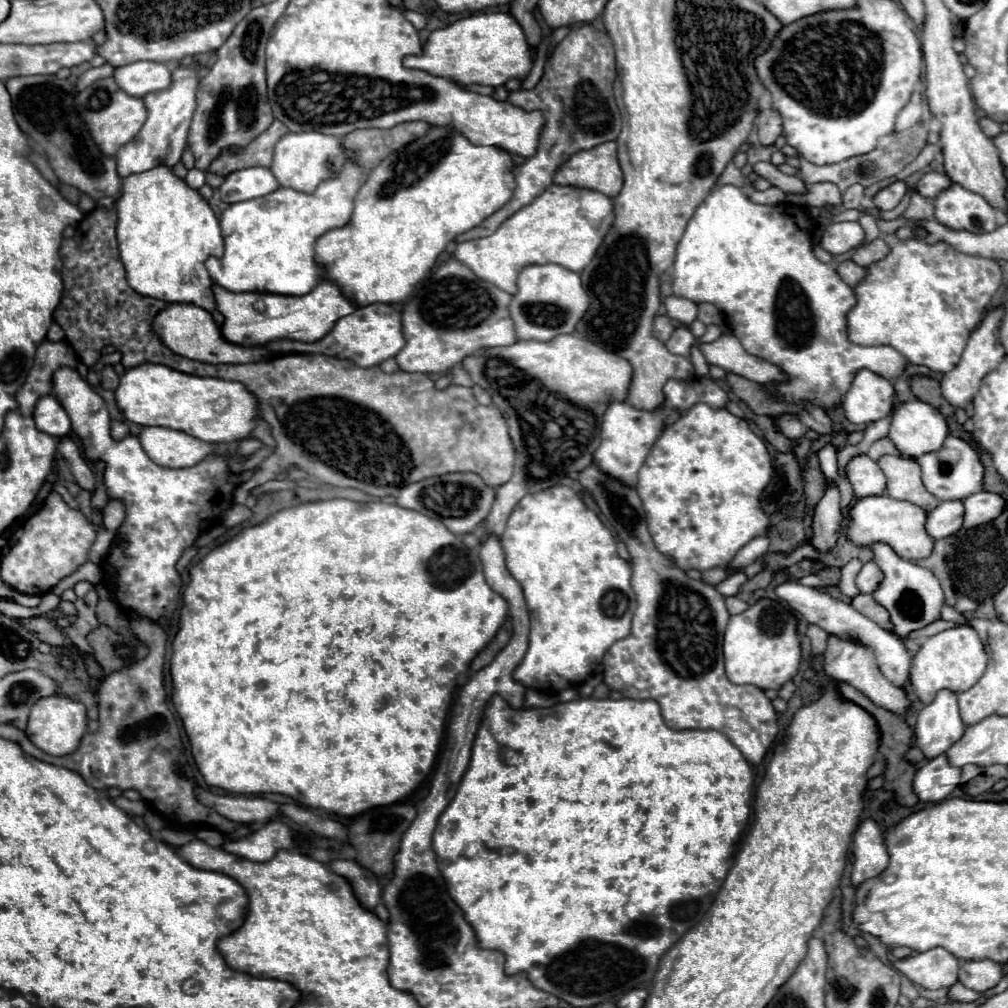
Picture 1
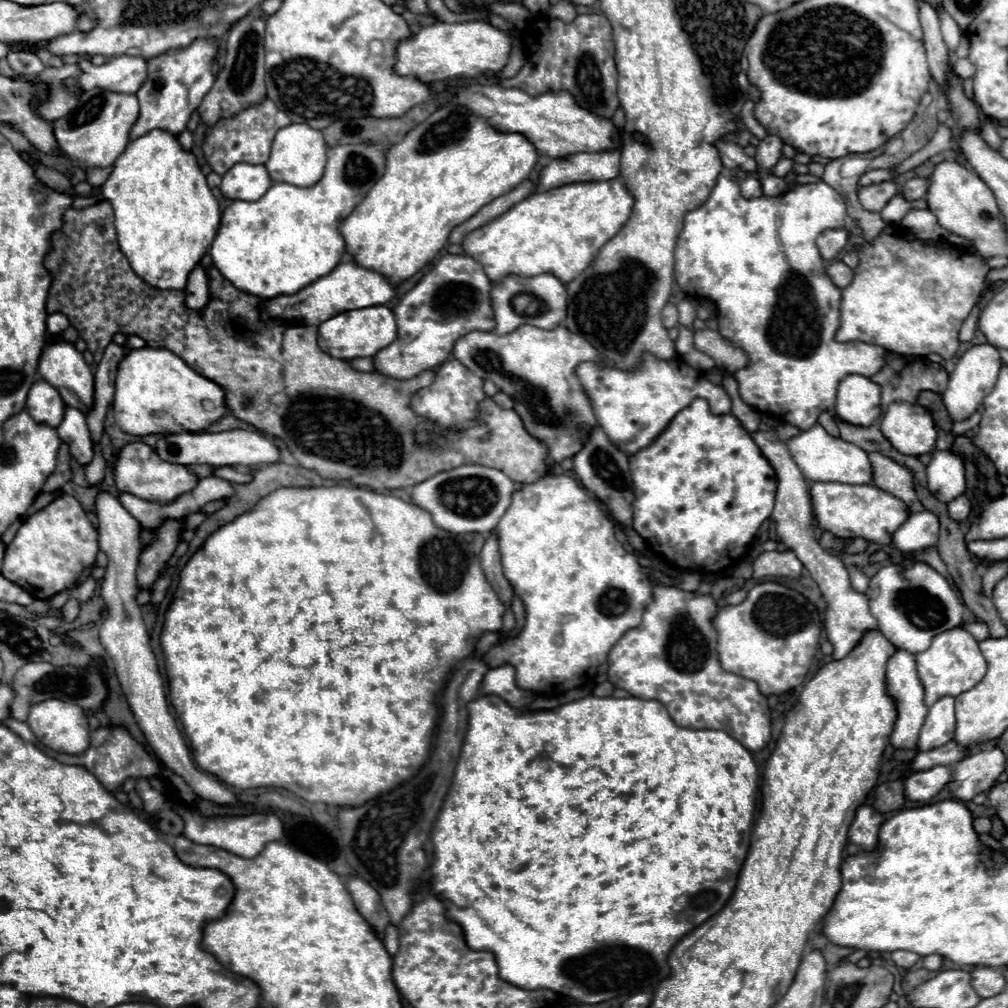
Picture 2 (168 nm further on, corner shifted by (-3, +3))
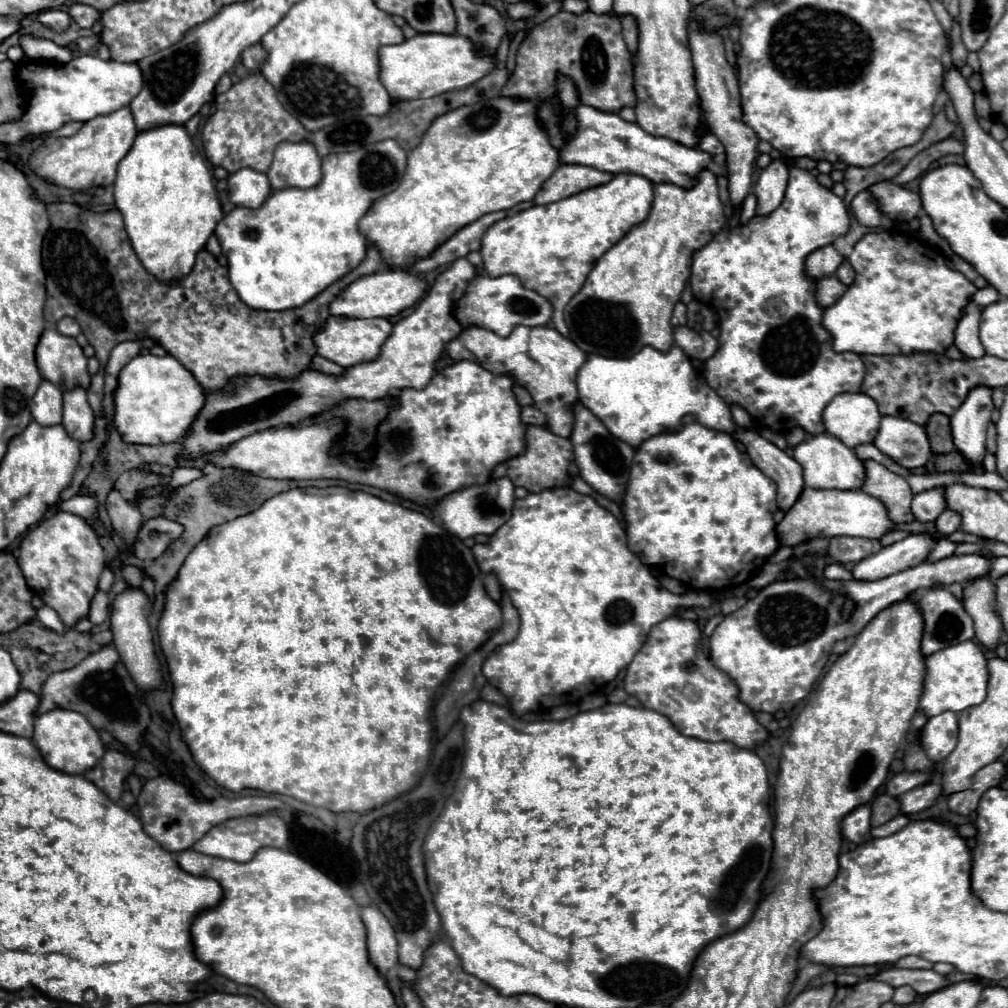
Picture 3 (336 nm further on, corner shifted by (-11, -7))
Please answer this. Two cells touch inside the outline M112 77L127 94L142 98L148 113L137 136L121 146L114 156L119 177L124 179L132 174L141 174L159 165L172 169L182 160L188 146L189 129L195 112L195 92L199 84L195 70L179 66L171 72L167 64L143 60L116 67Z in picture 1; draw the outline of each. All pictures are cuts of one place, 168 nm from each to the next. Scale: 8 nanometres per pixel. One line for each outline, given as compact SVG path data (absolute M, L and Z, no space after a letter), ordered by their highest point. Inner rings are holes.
M143 60L116 67L112 77L127 94L143 98L150 93L169 88L172 75L173 72L167 64Z
M175 68L172 75L172 83L169 88L161 92L153 92L144 96L143 102L147 108L148 116L137 136L119 148L116 156L116 167L119 177L141 174L157 168L159 165L173 168L181 160L186 146L188 146L188 135L195 112L195 92L197 92L199 78L195 70L191 68Z

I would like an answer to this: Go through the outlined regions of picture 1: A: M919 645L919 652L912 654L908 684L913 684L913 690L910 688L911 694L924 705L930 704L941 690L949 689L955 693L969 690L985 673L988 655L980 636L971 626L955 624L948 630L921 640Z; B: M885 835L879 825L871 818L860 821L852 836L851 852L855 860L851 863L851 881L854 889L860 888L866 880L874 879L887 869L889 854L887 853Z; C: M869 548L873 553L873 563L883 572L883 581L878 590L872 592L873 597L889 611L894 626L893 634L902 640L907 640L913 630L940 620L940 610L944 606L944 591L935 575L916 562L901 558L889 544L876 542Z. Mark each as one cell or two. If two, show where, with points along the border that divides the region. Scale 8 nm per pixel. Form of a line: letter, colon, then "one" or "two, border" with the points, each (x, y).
A: one
B: one
C: one

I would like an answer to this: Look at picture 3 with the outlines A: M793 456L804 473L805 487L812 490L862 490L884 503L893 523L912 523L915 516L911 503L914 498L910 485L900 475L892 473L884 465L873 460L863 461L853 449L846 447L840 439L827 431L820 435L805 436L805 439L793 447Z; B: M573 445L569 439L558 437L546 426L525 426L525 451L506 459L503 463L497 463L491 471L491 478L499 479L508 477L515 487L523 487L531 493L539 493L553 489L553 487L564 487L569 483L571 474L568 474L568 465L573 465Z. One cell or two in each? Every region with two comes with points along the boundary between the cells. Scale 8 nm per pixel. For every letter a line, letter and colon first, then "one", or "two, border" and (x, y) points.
A: two, border (863, 462), (865, 479), (861, 489)
B: one

